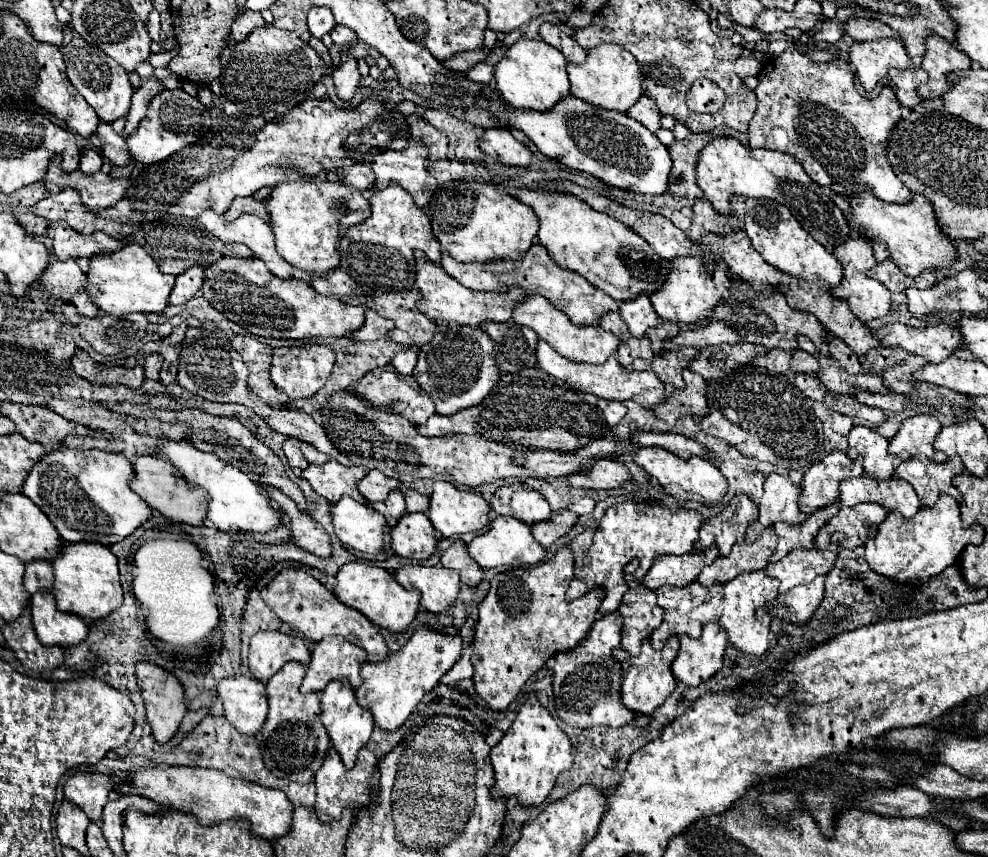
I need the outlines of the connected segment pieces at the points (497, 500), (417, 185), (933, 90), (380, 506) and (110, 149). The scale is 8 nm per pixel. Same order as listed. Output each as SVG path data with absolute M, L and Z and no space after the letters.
M502 486L496 490L492 502L492 510L500 516L512 516L524 524L546 522L552 516L552 510L544 496L532 488L516 488L516 486Z
M410 146L404 150L386 150L376 156L372 170L376 174L376 188L384 190L390 182L400 184L412 200L422 208L430 202L436 190L436 180L426 170L428 150L424 146Z
M930 36L928 52L922 60L922 68L928 72L928 84L920 86L918 94L924 100L934 100L944 96L950 90L948 74L968 70L970 62L972 60L964 52L956 50L946 40L940 40L940 36Z
M392 492L384 502L376 502L374 510L380 512L388 526L396 526L398 520L406 514L406 504L404 504L404 494L402 492Z
M100 122L98 130L96 130L96 136L102 138L102 142L104 142L104 156L106 156L106 160L108 160L110 164L126 166L126 164L132 162L132 156L130 156L130 152L128 152L126 140L124 140L120 134L116 134L110 124Z

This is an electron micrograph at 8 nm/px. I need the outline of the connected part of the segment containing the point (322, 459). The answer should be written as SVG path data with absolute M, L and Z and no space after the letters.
M308 444L302 446L302 454L304 454L304 458L306 458L310 464L316 464L316 466L322 466L322 464L326 464L326 462L330 460L330 458L324 456L322 452L316 452L316 448L308 448Z

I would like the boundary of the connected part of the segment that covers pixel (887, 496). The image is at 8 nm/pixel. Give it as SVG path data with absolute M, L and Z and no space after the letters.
M864 474L856 480L846 480L840 484L840 504L854 508L856 504L872 502L888 510L900 512L904 518L912 518L920 510L920 500L910 484L904 484L900 478L892 478L888 484L878 484Z

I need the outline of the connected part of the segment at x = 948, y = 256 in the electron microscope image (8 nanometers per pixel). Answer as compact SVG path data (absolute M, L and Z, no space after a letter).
M862 192L858 194L858 204L852 204L852 212L846 218L852 228L862 230L872 240L888 244L892 252L890 258L906 276L916 278L924 270L948 268L956 262L956 248L952 238L948 238L938 226L932 202L920 194L914 194L914 200L908 204L884 204L870 192Z

